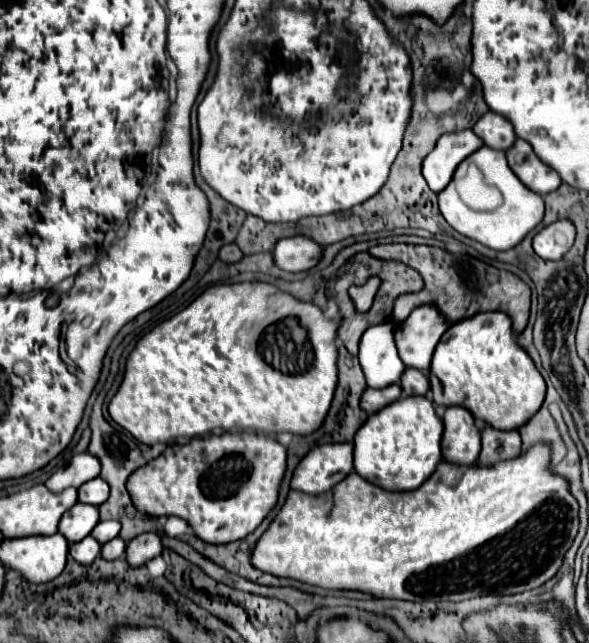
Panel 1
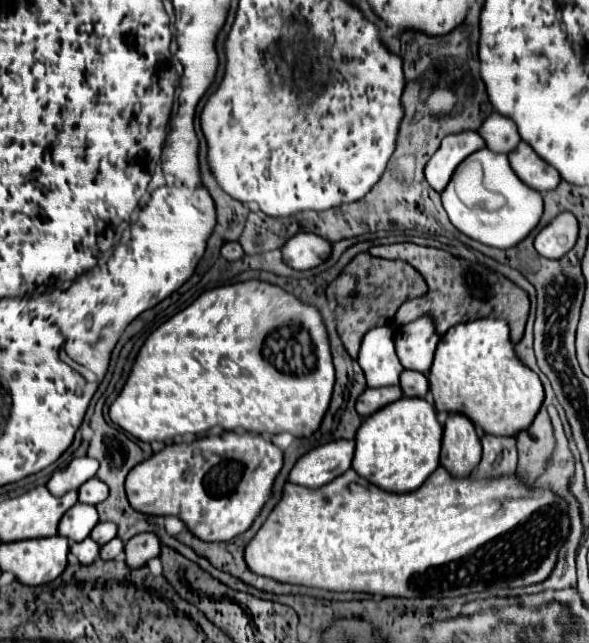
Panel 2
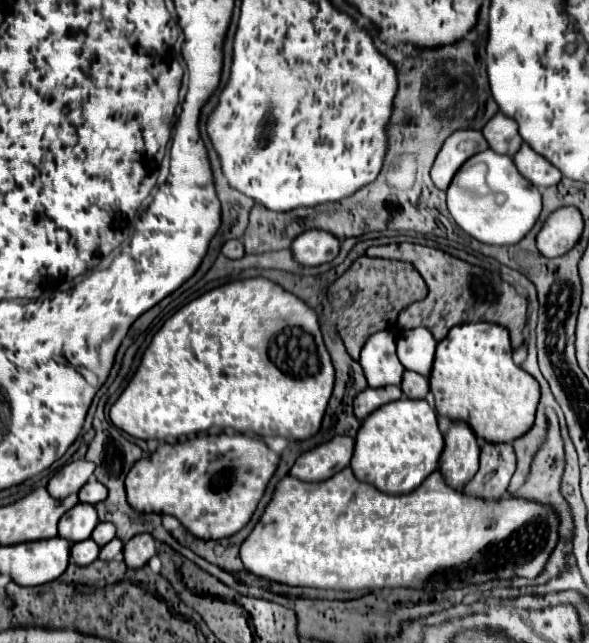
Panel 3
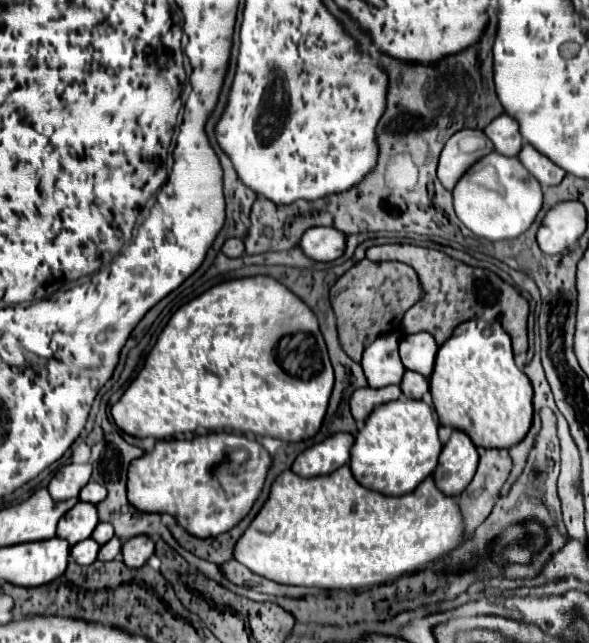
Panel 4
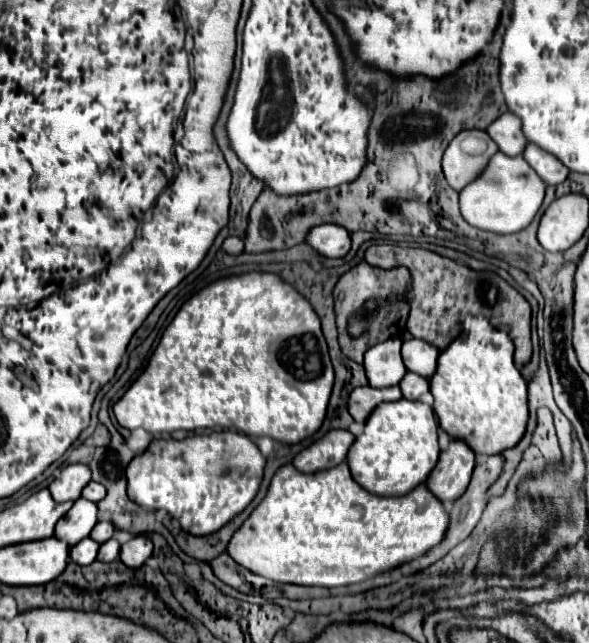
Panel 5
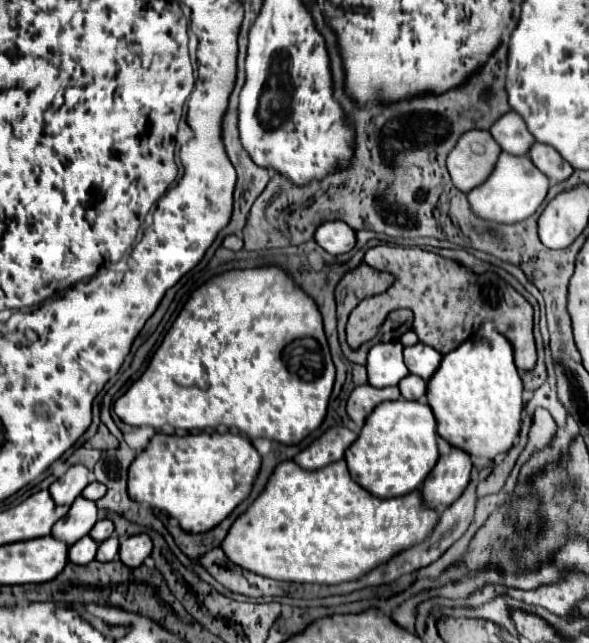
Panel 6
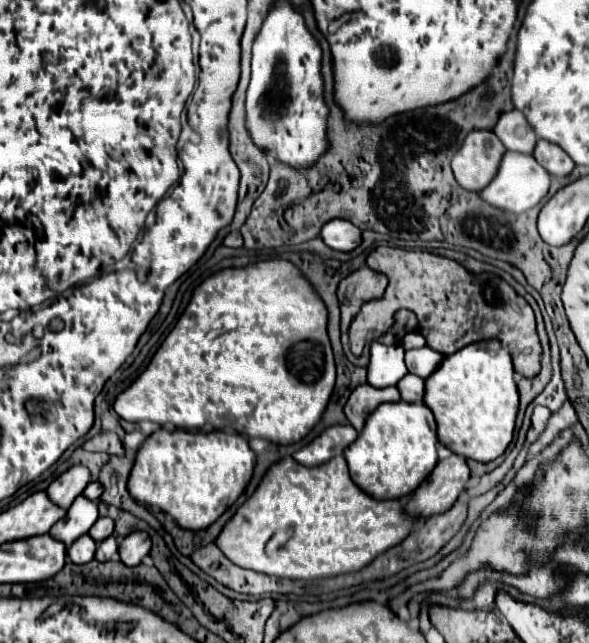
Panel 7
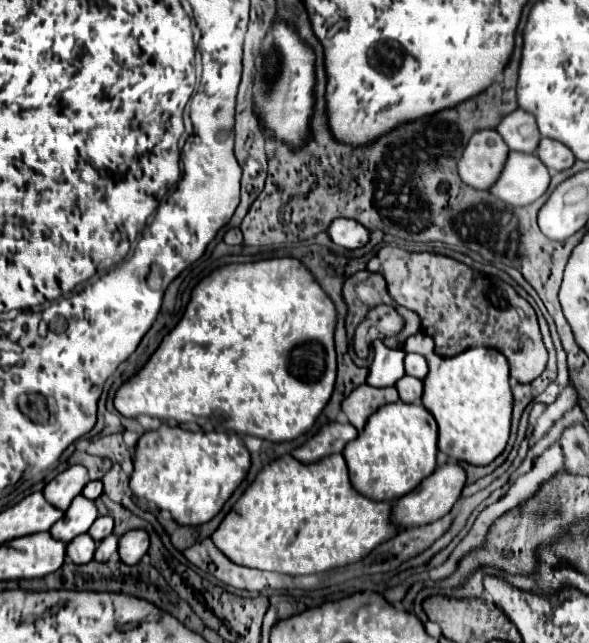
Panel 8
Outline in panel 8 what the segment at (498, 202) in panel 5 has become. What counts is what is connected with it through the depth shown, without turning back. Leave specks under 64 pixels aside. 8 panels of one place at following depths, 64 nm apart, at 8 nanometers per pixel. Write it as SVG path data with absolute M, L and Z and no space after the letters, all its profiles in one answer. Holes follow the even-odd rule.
M510 152L490 194L510 206L528 206L548 190L548 184L548 168L536 158L536 154Z

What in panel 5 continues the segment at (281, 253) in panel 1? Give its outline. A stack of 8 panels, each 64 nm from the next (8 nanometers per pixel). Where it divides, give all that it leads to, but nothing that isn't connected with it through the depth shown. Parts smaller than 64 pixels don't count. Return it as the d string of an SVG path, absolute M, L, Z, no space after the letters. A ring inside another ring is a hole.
M316 226L308 232L306 244L320 256L342 258L350 250L350 234L342 226Z

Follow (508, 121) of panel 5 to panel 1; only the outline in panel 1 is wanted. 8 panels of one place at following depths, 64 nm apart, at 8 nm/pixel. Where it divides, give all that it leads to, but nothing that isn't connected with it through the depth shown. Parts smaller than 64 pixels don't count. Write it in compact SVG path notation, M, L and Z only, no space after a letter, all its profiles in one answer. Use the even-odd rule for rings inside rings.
M486 112L472 128L472 132L484 140L486 146L492 146L494 150L508 150L514 140L516 140L516 134L512 130L512 124L496 114L496 112Z

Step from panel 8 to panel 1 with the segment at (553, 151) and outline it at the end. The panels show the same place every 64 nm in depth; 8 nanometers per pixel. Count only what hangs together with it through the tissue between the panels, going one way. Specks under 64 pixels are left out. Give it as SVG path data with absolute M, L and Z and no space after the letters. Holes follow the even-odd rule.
M518 138L512 144L512 148L506 150L506 158L508 158L508 164L514 170L514 174L522 180L522 184L540 196L546 196L546 194L558 190L558 186L562 184L558 172L552 170L550 166L546 166L534 154L532 146L526 140Z

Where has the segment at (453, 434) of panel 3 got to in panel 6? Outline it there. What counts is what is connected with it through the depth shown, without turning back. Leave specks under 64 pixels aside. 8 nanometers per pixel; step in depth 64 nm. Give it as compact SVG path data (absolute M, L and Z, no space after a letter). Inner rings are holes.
M454 448L450 454L438 458L428 478L422 484L424 500L434 506L434 510L444 510L466 490L472 472L472 458L468 452ZM440 506L440 508L438 508Z

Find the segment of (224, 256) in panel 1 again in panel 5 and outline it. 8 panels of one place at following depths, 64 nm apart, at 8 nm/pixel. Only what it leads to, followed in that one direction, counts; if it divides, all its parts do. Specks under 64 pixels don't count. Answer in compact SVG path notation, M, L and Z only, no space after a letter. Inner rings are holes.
M230 236L230 238L226 238L226 240L224 240L222 250L224 250L224 252L228 252L228 254L232 254L232 256L242 254L242 252L244 252L244 242L242 242L240 238L236 238L236 236Z

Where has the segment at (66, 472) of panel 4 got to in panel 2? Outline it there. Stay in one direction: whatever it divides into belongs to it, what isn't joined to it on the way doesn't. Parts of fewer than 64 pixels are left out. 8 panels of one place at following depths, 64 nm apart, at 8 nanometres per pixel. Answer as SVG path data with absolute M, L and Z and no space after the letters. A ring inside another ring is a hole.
M80 456L80 458L74 458L64 470L54 472L46 488L54 496L62 496L68 490L78 490L86 480L94 478L96 472L98 472L98 462L90 456Z

